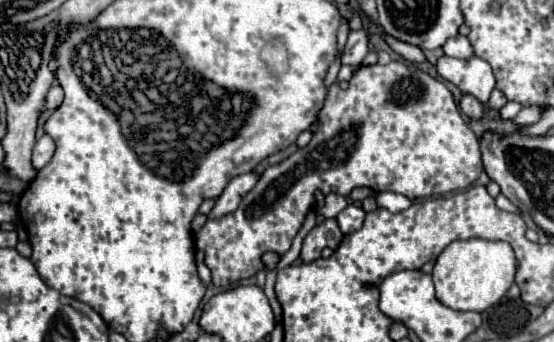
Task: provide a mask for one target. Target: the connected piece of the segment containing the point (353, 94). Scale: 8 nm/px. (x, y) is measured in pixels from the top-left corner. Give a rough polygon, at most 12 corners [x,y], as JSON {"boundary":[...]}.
{"boundary":[[401,62],[329,86],[311,142],[195,244],[215,286],[283,256],[315,190],[471,186],[479,140]]}

